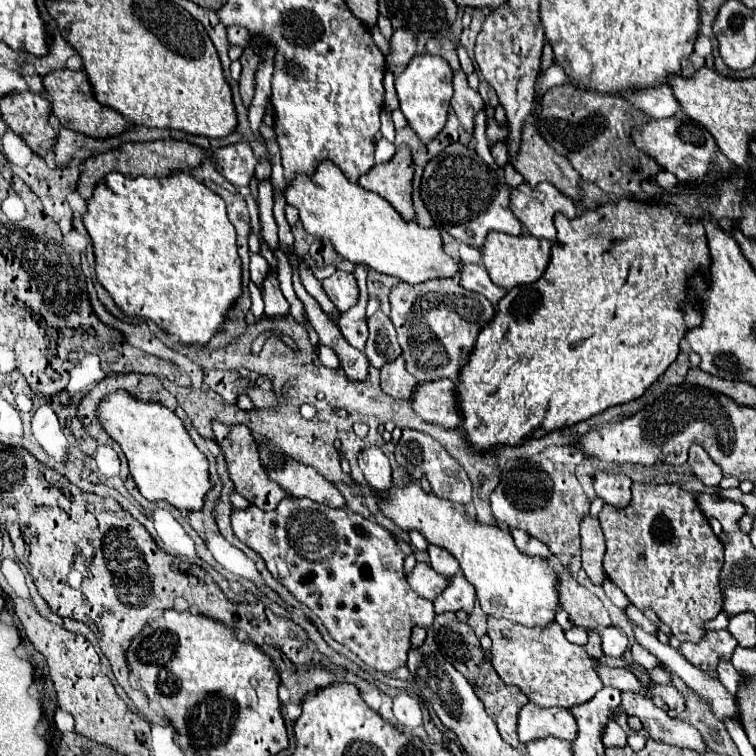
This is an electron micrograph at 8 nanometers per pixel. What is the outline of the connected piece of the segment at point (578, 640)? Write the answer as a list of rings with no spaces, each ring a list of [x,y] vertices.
[[[574,626],[574,628],[566,630],[564,636],[566,636],[568,642],[572,642],[572,644],[582,644],[582,646],[584,646],[586,640],[588,640],[588,630],[584,630],[584,628],[580,628],[580,626]]]

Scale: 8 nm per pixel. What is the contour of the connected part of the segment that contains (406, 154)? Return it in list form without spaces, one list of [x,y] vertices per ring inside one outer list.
[[[400,146],[390,162],[376,164],[370,172],[366,172],[358,184],[370,192],[386,198],[404,220],[414,220],[416,212],[412,206],[412,154],[408,146]]]

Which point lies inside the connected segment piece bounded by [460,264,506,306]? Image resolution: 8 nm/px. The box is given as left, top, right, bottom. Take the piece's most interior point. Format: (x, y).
(475, 278)

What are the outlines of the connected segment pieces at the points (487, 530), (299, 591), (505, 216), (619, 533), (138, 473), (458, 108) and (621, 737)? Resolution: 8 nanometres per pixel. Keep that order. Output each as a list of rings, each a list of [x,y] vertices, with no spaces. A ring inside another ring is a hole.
[[[410,482],[406,488],[390,488],[386,494],[380,494],[382,502],[380,508],[382,512],[392,518],[400,528],[406,530],[420,530],[424,534],[424,538],[430,544],[438,544],[442,548],[446,548],[448,552],[454,554],[454,558],[458,560],[466,580],[476,588],[476,596],[478,602],[482,606],[482,610],[488,616],[496,616],[496,618],[506,618],[512,622],[518,622],[522,626],[548,626],[554,622],[556,612],[560,610],[560,598],[558,598],[558,572],[546,562],[546,558],[538,558],[538,556],[528,556],[522,554],[512,540],[512,534],[508,528],[502,526],[488,526],[488,524],[480,524],[478,520],[470,518],[464,510],[462,504],[454,504],[454,502],[446,502],[442,498],[436,498],[432,492],[426,494],[418,482]]]
[[[286,498],[272,512],[264,512],[256,506],[234,510],[232,530],[244,544],[264,558],[272,576],[322,620],[336,642],[346,644],[360,660],[380,672],[406,666],[412,628],[416,624],[432,626],[436,614],[434,606],[408,586],[402,568],[406,556],[400,550],[396,536],[358,512],[350,514],[344,508],[334,510],[306,498]]]
[[[450,144],[428,162],[422,176],[422,200],[436,226],[442,226],[456,240],[474,248],[482,248],[492,230],[510,236],[524,232],[520,220],[510,210],[510,190],[502,184],[496,170],[486,166],[484,160],[464,144]]]
[[[632,484],[632,502],[626,508],[606,504],[598,514],[604,536],[604,572],[628,596],[638,610],[654,610],[680,642],[698,642],[704,636],[704,622],[720,614],[718,572],[724,564],[724,546],[712,532],[708,518],[702,514],[696,494],[682,490],[678,484]]]
[[[118,390],[100,404],[98,416],[110,438],[122,446],[130,474],[146,500],[164,500],[170,506],[186,512],[202,510],[206,494],[212,488],[208,460],[196,448],[182,420],[172,410],[158,402],[140,402],[128,392]]]
[[[462,68],[458,72],[454,72],[454,98],[452,98],[452,108],[456,112],[456,116],[460,118],[462,126],[472,132],[474,126],[474,114],[484,108],[484,102],[480,98],[480,94],[476,90],[472,90],[468,86],[466,74],[462,72]]]
[[[612,720],[604,726],[602,730],[602,744],[608,748],[608,746],[626,746],[626,732]]]

